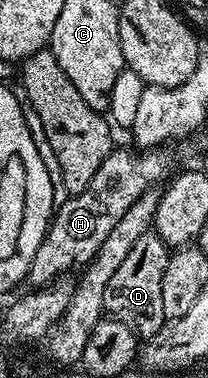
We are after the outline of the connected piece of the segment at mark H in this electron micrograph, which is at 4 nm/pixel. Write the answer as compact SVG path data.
M180 145L131 150L112 150L106 161L98 165L98 173L94 173L90 185L86 185L82 193L68 195L65 203L55 208L42 245L38 245L34 253L34 261L26 276L27 286L44 287L56 278L59 280L72 273L75 267L83 268L91 263L102 241L110 237L110 229L118 225L118 220L125 215L126 209L130 209L130 205L134 205L134 201L138 201L142 193L163 184L177 170L176 162L184 155Z

